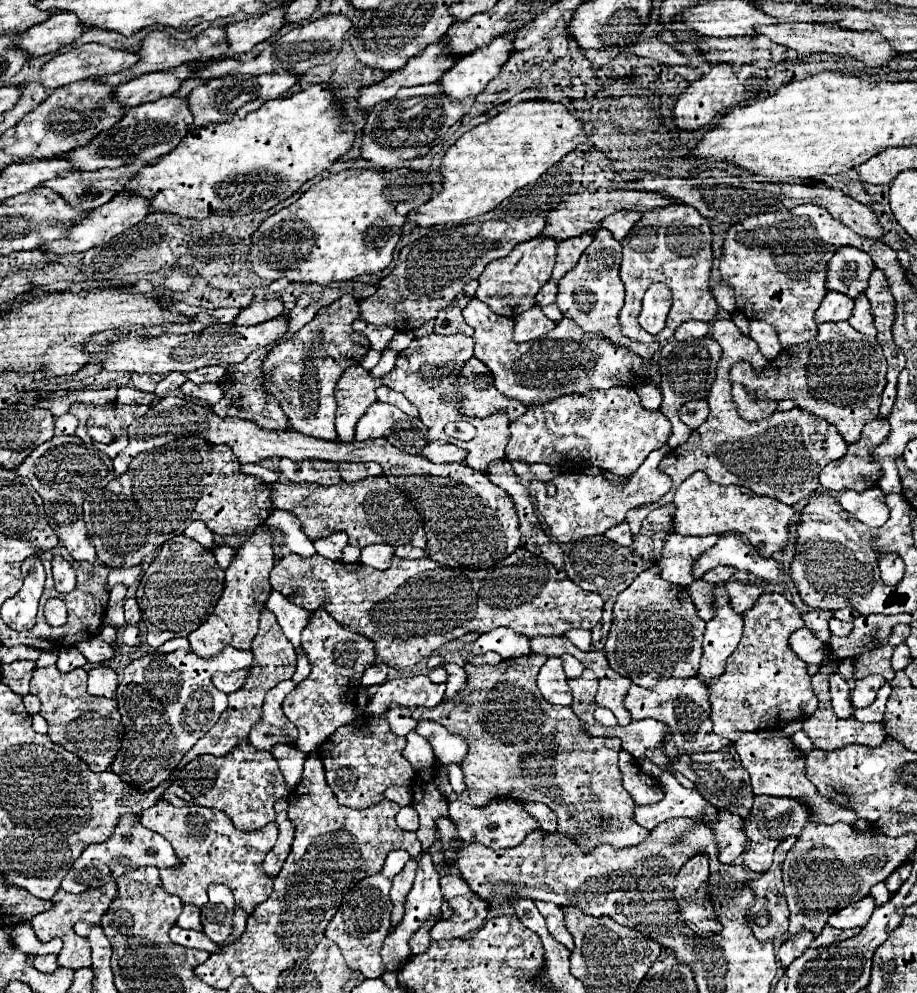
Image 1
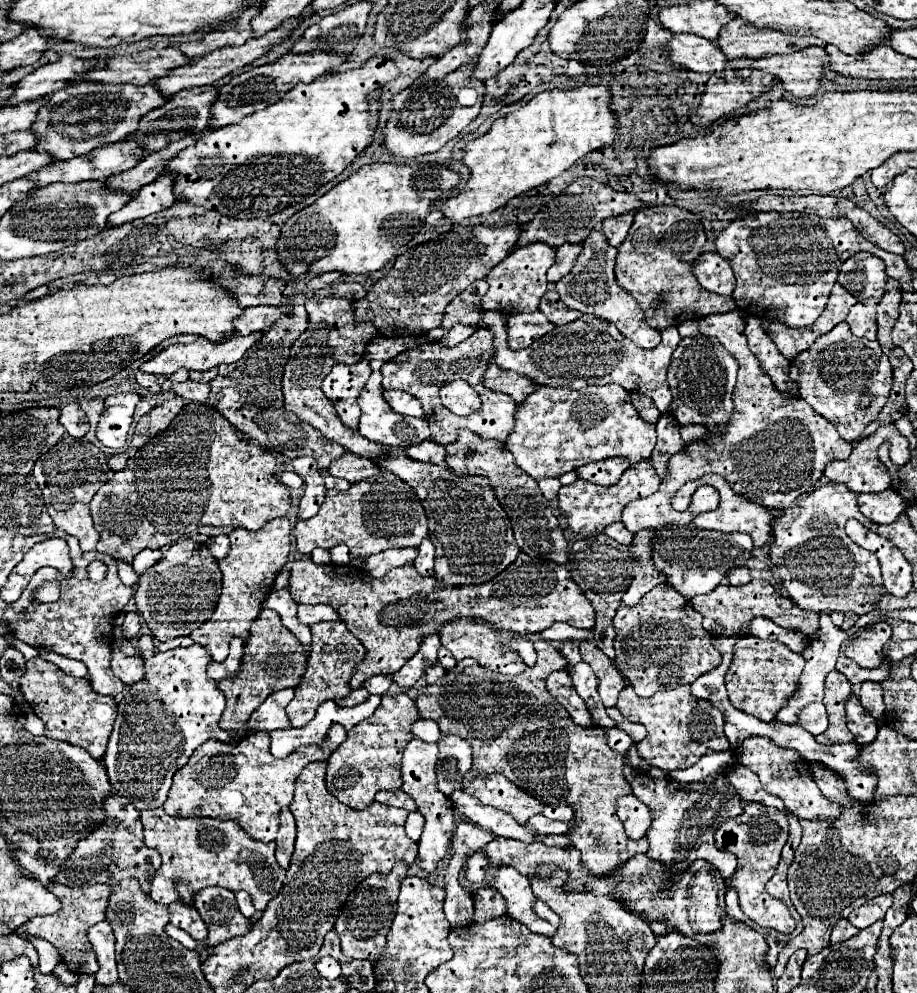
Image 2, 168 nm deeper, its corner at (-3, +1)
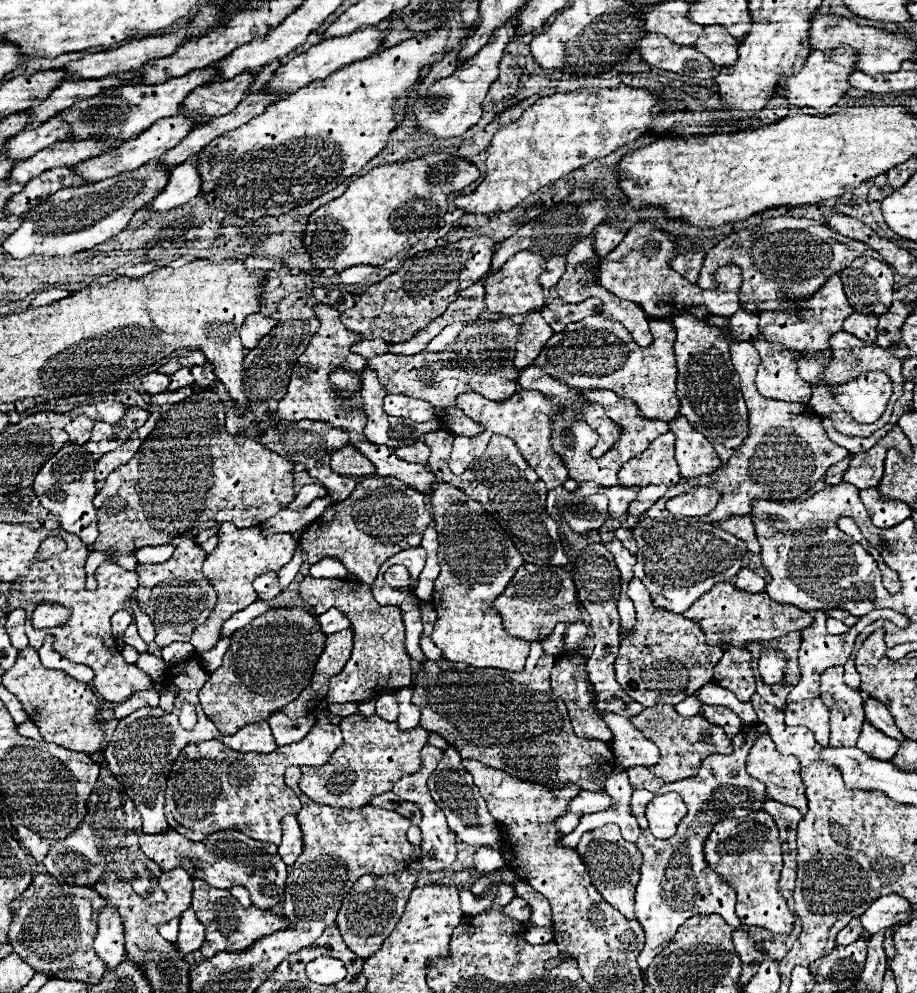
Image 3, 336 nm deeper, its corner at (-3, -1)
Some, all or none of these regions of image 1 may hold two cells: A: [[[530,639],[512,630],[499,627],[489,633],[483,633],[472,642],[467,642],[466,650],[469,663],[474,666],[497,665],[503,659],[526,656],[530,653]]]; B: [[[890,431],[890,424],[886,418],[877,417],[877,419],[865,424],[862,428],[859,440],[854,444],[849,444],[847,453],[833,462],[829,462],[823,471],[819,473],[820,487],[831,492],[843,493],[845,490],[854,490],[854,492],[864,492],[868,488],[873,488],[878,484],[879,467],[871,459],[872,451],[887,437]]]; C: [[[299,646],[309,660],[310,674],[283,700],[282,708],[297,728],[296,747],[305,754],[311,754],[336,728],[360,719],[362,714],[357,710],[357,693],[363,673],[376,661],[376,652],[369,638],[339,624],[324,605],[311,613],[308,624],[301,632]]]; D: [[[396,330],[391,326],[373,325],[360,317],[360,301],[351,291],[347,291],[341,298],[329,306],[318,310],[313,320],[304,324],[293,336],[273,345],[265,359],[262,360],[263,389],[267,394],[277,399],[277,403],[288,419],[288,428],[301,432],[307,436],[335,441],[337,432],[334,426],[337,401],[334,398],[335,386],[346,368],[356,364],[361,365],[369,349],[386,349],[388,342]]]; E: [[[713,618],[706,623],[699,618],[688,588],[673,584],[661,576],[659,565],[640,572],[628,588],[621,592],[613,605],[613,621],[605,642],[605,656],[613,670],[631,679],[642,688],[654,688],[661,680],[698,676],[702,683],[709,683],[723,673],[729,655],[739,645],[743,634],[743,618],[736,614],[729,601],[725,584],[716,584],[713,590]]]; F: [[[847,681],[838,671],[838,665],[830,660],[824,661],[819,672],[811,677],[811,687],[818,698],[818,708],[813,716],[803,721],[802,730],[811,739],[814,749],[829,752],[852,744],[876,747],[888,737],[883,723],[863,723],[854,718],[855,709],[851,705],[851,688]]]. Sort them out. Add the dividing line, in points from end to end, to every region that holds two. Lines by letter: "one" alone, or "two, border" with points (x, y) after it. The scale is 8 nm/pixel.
A: two, border (469, 656), (471, 654), (495, 652), (503, 658)
B: one
C: one
D: two, border (359, 317), (351, 323), (351, 327), (368, 339), (371, 348)
E: two, border (706, 623), (701, 640), (701, 654), (697, 675)
F: two, border (837, 671), (835, 670), (826, 678), (828, 681), (829, 703), (839, 716), (853, 715)

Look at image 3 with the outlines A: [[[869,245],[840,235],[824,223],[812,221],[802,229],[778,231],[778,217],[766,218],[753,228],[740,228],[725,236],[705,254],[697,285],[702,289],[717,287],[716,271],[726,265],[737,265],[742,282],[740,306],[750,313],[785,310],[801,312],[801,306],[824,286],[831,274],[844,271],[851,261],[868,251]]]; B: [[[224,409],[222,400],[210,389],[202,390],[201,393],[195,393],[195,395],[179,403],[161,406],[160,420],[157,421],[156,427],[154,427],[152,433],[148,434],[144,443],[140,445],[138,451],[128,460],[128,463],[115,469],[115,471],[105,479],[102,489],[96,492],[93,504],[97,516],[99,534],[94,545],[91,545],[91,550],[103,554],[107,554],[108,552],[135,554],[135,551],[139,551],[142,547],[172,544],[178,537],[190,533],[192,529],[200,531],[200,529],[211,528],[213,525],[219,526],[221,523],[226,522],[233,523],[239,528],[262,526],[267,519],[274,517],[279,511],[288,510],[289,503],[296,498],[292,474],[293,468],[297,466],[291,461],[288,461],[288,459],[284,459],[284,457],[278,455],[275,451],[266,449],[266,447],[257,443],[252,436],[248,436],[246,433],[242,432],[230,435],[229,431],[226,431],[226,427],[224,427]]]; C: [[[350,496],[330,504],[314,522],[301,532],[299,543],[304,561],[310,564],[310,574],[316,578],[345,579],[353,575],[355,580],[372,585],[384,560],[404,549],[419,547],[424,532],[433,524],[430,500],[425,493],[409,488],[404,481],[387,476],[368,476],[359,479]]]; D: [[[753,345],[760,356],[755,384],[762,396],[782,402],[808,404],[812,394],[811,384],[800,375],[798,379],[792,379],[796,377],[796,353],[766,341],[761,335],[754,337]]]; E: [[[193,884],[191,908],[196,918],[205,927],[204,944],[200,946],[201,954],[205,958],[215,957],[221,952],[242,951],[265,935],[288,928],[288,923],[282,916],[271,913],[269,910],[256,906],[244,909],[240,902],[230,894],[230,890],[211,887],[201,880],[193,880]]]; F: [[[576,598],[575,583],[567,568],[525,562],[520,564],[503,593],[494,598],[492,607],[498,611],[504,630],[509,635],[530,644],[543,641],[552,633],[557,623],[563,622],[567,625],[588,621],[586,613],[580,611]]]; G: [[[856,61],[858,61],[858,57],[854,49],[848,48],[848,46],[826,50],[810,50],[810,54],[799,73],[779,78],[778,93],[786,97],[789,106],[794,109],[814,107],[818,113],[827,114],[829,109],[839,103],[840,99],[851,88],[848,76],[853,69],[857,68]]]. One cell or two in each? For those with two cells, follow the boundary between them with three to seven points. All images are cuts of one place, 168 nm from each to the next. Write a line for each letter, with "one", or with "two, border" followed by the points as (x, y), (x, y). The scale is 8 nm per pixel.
A: one
B: one
C: two, border (310, 565), (320, 558), (329, 555), (335, 557), (349, 574)
D: one
E: one
F: one
G: one

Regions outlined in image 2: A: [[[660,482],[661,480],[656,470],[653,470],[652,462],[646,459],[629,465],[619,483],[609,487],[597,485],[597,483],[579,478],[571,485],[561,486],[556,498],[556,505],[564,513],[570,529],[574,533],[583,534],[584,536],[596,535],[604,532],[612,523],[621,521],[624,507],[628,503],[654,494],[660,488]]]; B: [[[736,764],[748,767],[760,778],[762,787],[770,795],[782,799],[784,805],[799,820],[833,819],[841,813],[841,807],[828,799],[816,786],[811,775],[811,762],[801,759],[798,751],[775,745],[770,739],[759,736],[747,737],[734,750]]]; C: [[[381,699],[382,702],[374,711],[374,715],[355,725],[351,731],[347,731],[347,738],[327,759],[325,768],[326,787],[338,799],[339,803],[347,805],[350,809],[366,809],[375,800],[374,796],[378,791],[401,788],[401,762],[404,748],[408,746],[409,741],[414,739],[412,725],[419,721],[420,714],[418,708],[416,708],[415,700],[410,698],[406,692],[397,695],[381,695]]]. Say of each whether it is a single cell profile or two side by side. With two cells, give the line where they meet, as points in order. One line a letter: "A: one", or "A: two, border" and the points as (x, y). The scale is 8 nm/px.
A: one
B: one
C: one

